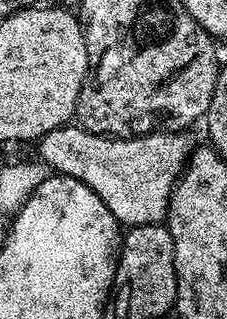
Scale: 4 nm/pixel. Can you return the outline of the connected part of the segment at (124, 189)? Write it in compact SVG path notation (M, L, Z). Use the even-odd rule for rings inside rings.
M67 124L42 136L36 147L38 147L37 157L43 160L51 171L90 186L110 210L113 219L119 221L121 225L136 227L161 223L167 217L173 186L194 150L194 143L192 144L191 138L182 132L154 130L145 136L108 137L86 131L78 124Z

